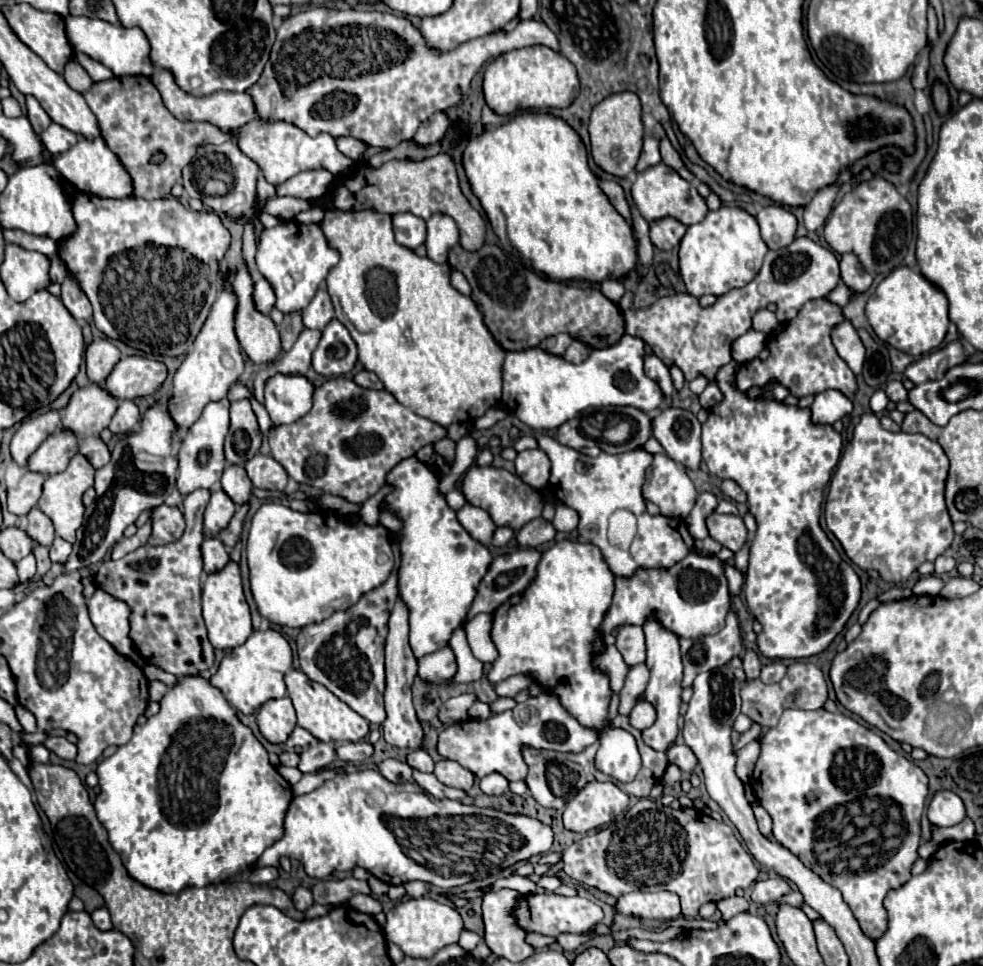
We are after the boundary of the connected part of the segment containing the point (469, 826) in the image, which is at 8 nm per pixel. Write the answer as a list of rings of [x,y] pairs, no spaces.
[[[361,770],[353,774],[339,774],[325,780],[313,792],[297,796],[287,810],[283,838],[261,854],[257,866],[277,866],[281,856],[291,856],[303,864],[307,876],[317,880],[325,880],[333,872],[353,872],[357,866],[361,866],[387,884],[421,880],[441,890],[449,890],[477,880],[481,874],[501,872],[521,860],[545,854],[551,850],[551,846],[553,830],[537,818],[521,812],[507,814],[495,808],[469,806],[459,800],[435,799],[413,782],[393,784],[377,770]]]

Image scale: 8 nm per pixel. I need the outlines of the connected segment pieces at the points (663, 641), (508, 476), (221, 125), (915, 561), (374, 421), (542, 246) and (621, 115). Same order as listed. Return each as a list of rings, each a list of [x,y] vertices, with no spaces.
[[[647,622],[643,626],[645,638],[647,638],[647,668],[651,670],[651,680],[645,690],[647,702],[653,704],[657,710],[657,720],[653,726],[645,728],[643,742],[659,752],[665,752],[669,746],[673,746],[679,728],[677,728],[677,718],[679,718],[679,706],[681,706],[681,678],[683,678],[683,662],[681,662],[681,652],[679,652],[679,640],[673,632],[665,630],[657,622]]]
[[[471,466],[461,480],[461,492],[469,504],[477,508],[485,508],[497,526],[511,526],[515,532],[521,530],[533,518],[539,518],[543,510],[541,494],[529,484],[525,484],[519,476],[513,476],[511,472],[507,472],[505,468]]]
[[[155,68],[151,80],[161,92],[167,110],[177,120],[209,122],[209,124],[215,124],[219,130],[231,134],[237,140],[237,146],[241,150],[247,150],[245,156],[249,156],[259,164],[259,168],[265,174],[265,180],[275,186],[295,176],[301,170],[327,168],[333,176],[341,176],[341,172],[349,172],[349,168],[357,164],[355,160],[341,156],[341,152],[335,146],[335,138],[329,134],[319,134],[317,138],[311,138],[303,130],[299,130],[295,124],[289,124],[285,120],[275,120],[275,122],[261,120],[261,116],[255,110],[255,102],[247,92],[213,92],[209,96],[193,96],[183,92],[177,86],[173,74],[165,68]]]
[[[863,416],[861,422],[857,424],[855,428],[855,434],[853,434],[853,440],[847,444],[843,456],[841,456],[841,462],[831,478],[831,486],[829,486],[829,496],[827,496],[827,502],[825,502],[825,520],[827,520],[827,528],[835,534],[835,538],[841,542],[845,554],[851,558],[853,564],[857,564],[859,568],[863,570],[877,570],[881,574],[883,580],[887,582],[905,582],[915,570],[919,564],[923,564],[925,560],[933,562],[939,554],[943,554],[951,542],[953,542],[953,524],[951,524],[951,518],[949,518],[949,512],[945,508],[945,480],[947,480],[947,470],[949,470],[949,460],[943,452],[943,448],[929,440],[927,436],[923,434],[905,434],[905,432],[889,432],[889,430],[881,430],[881,422],[875,418],[875,416]]]
[[[347,376],[329,378],[313,392],[311,410],[299,420],[269,430],[269,444],[273,458],[295,478],[299,484],[315,486],[323,492],[343,496],[349,502],[365,502],[387,484],[387,474],[399,462],[415,456],[423,446],[435,444],[447,436],[447,428],[419,416],[415,410],[405,408],[387,390],[367,390]]]
[[[525,112],[507,124],[487,130],[469,140],[463,152],[463,166],[497,238],[511,244],[531,266],[551,280],[589,280],[623,278],[637,264],[637,242],[631,226],[609,204],[587,164],[587,150],[579,134],[559,116]]]
[[[619,92],[599,102],[591,114],[589,136],[591,136],[591,154],[595,164],[601,166],[607,174],[613,174],[617,178],[627,178],[635,170],[641,144],[643,144],[643,122],[641,122],[639,98],[631,92]]]

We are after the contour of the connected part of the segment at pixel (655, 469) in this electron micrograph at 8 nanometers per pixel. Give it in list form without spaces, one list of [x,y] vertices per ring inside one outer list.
[[[655,454],[653,456],[653,464],[649,466],[647,474],[645,474],[645,482],[643,482],[643,498],[657,504],[661,508],[663,516],[669,518],[687,518],[689,512],[695,506],[695,498],[697,498],[697,490],[693,486],[693,482],[687,476],[687,470],[683,464],[677,464],[675,460],[671,460],[667,454]]]

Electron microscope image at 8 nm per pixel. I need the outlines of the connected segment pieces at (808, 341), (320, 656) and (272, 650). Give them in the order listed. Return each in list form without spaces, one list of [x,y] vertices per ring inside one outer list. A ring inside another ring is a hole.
[[[827,298],[811,300],[809,304],[805,304],[805,308],[801,308],[801,312],[793,320],[789,320],[781,332],[769,336],[773,338],[769,340],[769,358],[763,362],[753,362],[755,372],[759,376],[759,384],[751,386],[765,386],[769,382],[777,382],[797,398],[813,396],[823,390],[835,388],[847,398],[853,398],[853,394],[857,392],[857,378],[847,366],[847,362],[839,358],[829,338],[831,328],[841,320],[841,308],[831,304]]]
[[[399,538],[393,540],[395,568],[391,570],[385,584],[367,592],[347,610],[335,612],[331,618],[309,624],[301,628],[297,636],[299,646],[299,664],[301,670],[315,682],[327,686],[339,700],[353,708],[371,724],[383,724],[387,718],[383,694],[385,694],[385,638],[387,638],[387,620],[395,600],[399,598]]]
[[[273,628],[269,630],[253,630],[245,644],[233,648],[221,660],[219,670],[211,676],[211,684],[217,686],[223,696],[243,714],[257,712],[259,706],[271,698],[283,698],[287,694],[285,688],[285,672],[293,668],[293,650],[285,636]]]

